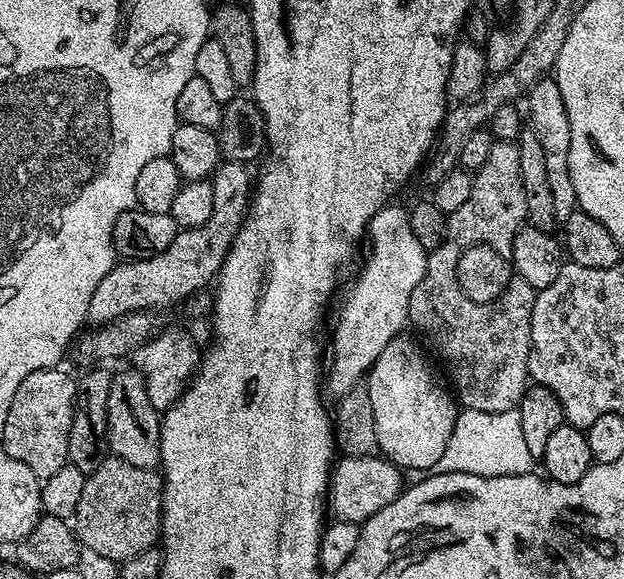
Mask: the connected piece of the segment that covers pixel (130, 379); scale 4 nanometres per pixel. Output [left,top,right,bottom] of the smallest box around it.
[106,367,162,469]

